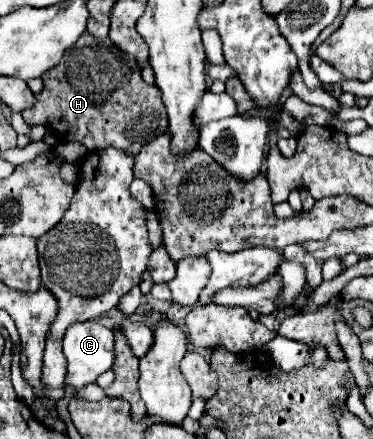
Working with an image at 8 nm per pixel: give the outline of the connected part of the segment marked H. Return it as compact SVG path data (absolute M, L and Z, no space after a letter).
M90 32L82 34L78 42L64 52L60 64L50 72L46 72L42 80L44 80L46 92L38 94L34 108L22 114L24 122L48 126L50 132L54 132L64 140L72 140L70 134L74 134L74 140L84 144L88 150L116 146L116 148L122 148L126 154L136 156L140 152L138 150L140 146L144 146L146 142L154 140L156 136L168 130L168 116L166 116L166 108L162 104L162 96L158 88L142 80L136 58L130 54L124 54L118 46L110 42L110 38L98 40Z

